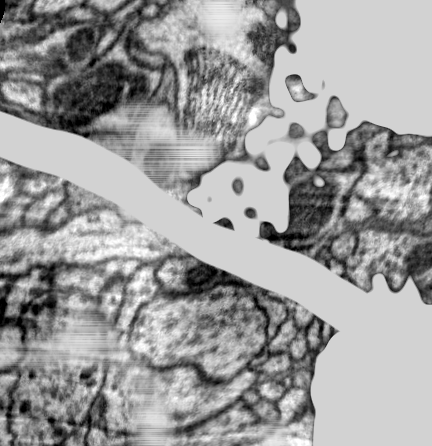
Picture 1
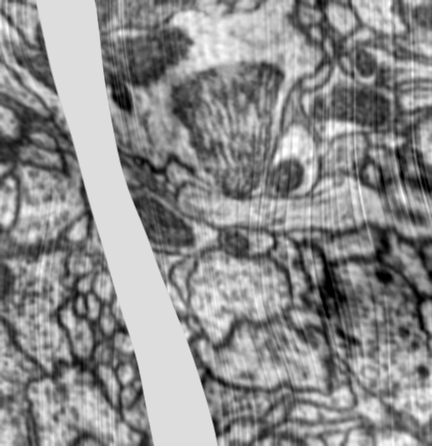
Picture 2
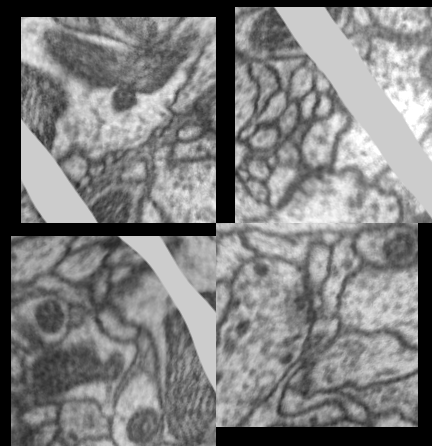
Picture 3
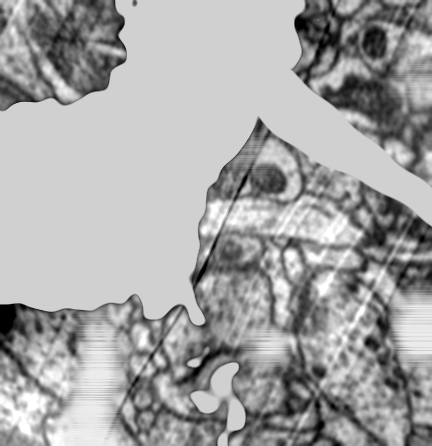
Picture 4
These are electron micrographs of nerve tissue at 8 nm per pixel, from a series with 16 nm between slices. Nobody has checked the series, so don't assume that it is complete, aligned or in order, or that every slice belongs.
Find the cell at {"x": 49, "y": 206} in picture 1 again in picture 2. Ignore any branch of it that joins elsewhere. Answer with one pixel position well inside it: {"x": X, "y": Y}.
{"x": 389, "y": 164}

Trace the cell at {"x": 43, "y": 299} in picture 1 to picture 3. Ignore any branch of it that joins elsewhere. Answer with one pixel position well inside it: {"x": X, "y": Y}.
{"x": 265, "y": 337}

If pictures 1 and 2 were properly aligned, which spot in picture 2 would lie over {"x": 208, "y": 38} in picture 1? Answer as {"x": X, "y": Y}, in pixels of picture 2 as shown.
{"x": 259, "y": 51}

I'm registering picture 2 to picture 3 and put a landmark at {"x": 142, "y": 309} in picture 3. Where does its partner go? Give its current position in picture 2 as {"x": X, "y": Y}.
{"x": 300, "y": 64}

